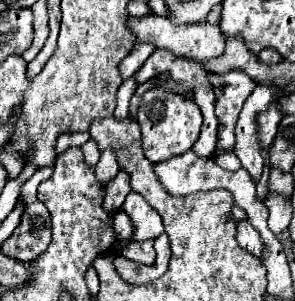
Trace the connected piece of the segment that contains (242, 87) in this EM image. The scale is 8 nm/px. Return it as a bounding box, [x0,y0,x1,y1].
[216,72,254,150]

